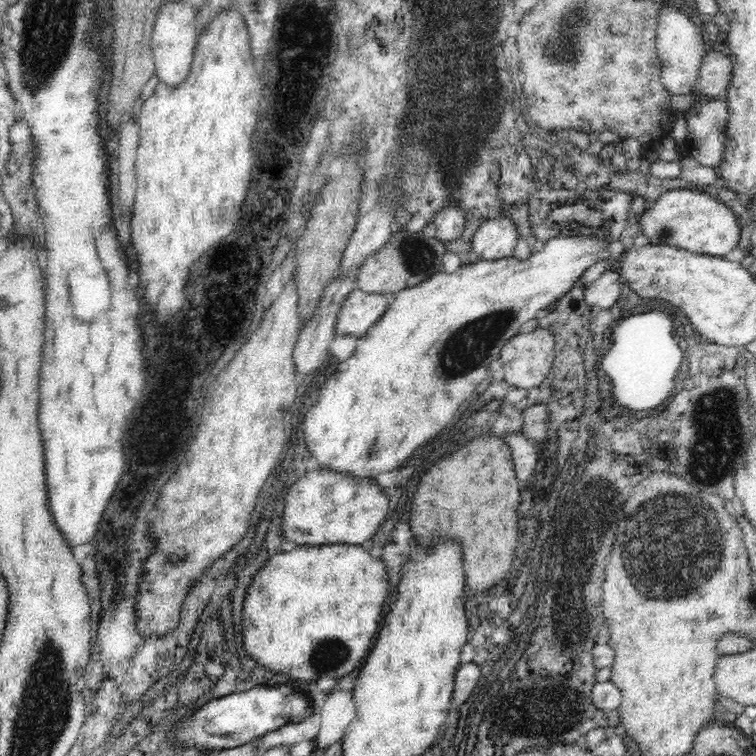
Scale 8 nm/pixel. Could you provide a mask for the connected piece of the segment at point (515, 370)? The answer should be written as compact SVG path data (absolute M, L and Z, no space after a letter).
M532 326L506 341L500 360L505 381L528 390L542 384L554 362L554 338L548 330Z

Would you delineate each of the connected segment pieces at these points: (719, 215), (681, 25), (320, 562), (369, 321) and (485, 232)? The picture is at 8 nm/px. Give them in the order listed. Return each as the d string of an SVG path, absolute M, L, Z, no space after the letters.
M674 189L663 192L652 207L642 213L638 222L650 244L675 246L694 254L722 257L737 248L740 242L736 214L709 191Z
M661 8L657 25L657 54L661 62L661 82L670 94L689 94L695 91L702 61L707 53L700 29L679 8Z
M302 545L295 549L280 552L276 556L272 556L266 566L264 566L252 579L252 584L247 588L244 600L244 646L248 650L248 654L262 664L264 668L270 668L274 672L284 672L294 680L318 680L322 676L334 676L339 679L345 674L354 672L360 664L367 660L366 654L370 653L373 646L380 624L382 624L382 608L386 604L386 598L390 594L390 583L388 583L387 564L380 559L374 557L369 552L368 545Z
M358 288L352 289L340 307L335 333L337 336L361 338L374 326L389 305L389 296L368 294Z
M498 214L478 226L471 242L472 252L479 260L506 258L513 256L518 239L518 228L509 214Z

